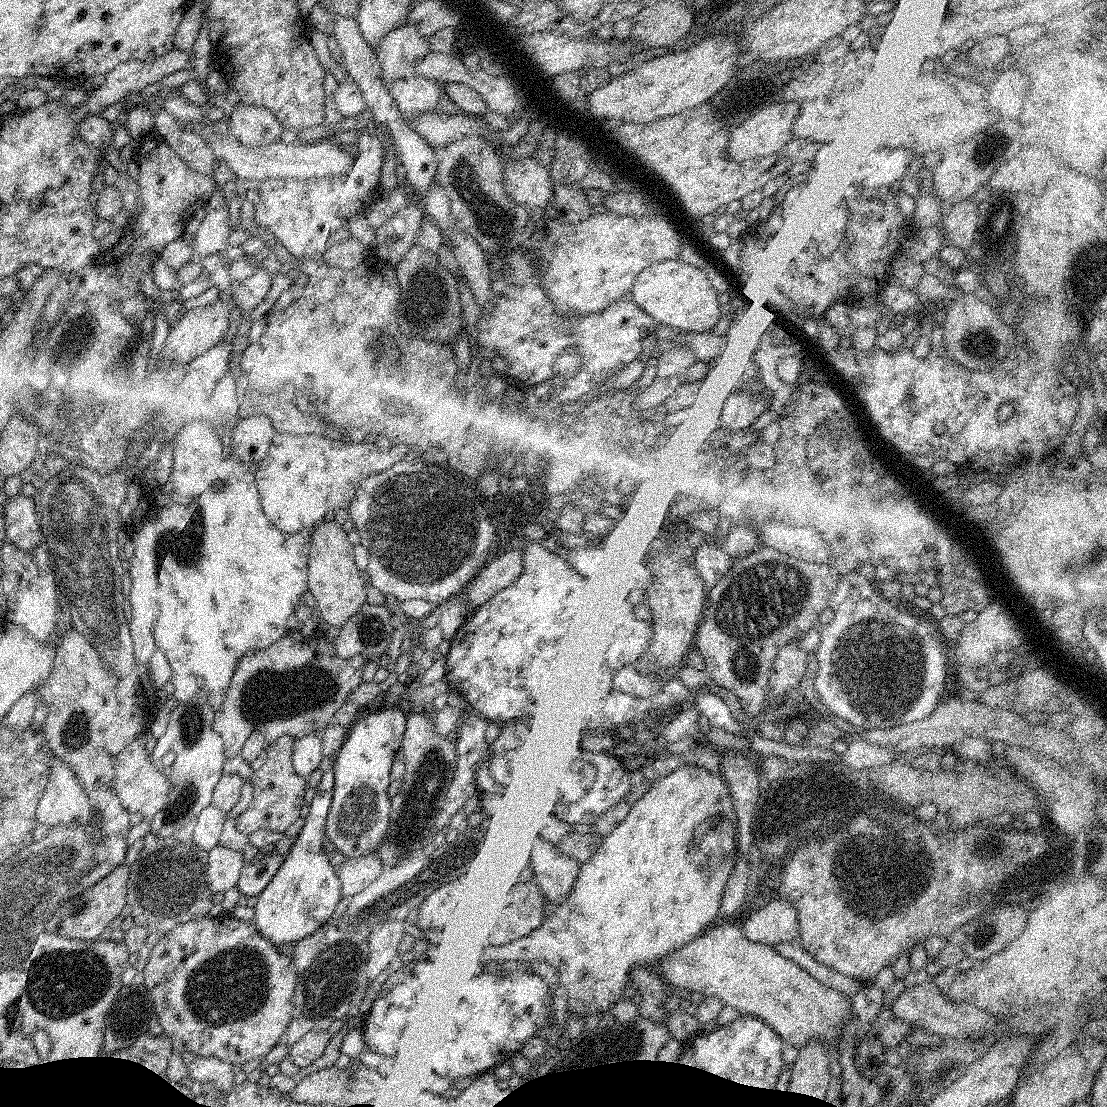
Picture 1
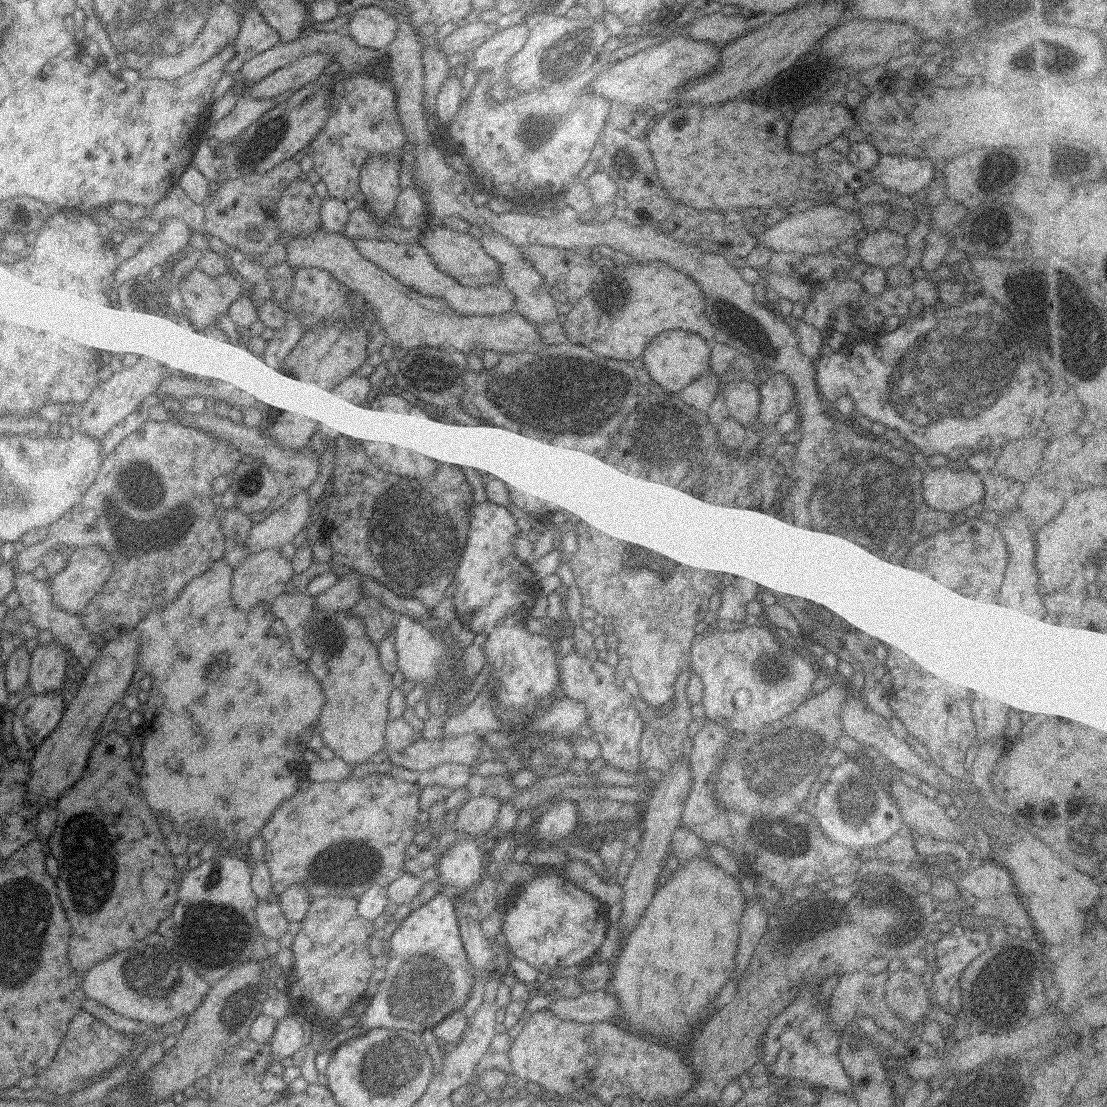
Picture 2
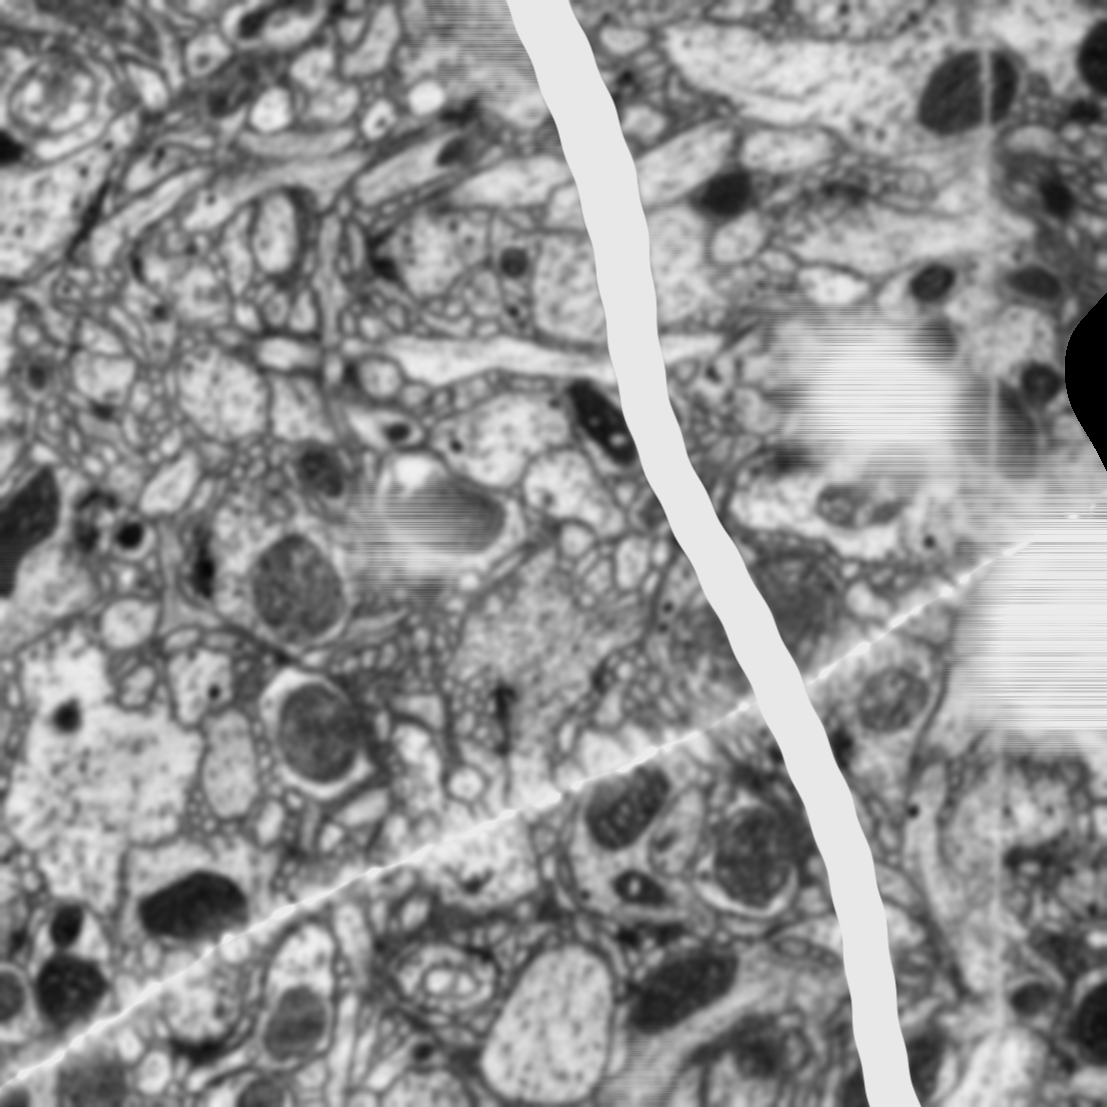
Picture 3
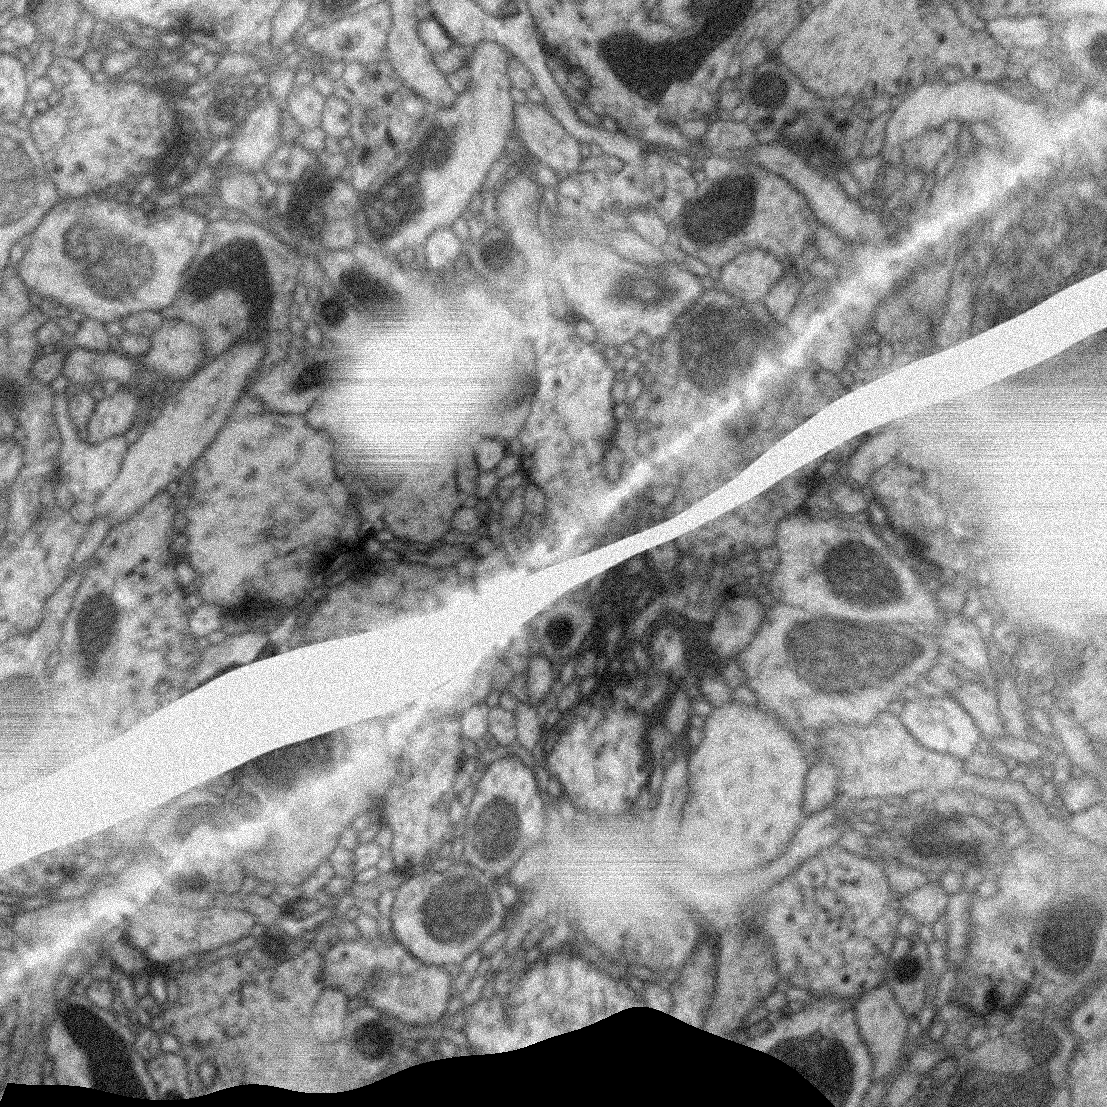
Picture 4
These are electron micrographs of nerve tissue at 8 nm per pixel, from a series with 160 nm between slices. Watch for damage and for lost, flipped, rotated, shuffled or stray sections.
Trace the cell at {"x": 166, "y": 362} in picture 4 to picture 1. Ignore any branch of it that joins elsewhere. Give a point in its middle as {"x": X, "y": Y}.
{"x": 20, "y": 443}

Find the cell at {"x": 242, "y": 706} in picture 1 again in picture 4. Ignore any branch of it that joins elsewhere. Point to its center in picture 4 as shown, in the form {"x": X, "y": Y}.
{"x": 438, "y": 598}

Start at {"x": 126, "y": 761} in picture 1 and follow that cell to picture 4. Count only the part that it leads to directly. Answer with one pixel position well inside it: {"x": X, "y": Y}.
{"x": 222, "y": 817}

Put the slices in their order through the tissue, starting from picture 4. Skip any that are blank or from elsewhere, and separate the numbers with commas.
4, 2, 3, 1

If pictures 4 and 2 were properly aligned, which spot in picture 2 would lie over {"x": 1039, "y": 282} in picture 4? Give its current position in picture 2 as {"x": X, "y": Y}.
{"x": 950, "y": 358}

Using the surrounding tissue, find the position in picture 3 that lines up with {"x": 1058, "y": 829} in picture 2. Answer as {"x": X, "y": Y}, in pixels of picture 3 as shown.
{"x": 992, "y": 889}

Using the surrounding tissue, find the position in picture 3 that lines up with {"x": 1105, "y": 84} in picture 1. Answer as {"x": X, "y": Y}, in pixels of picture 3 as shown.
{"x": 1025, "y": 223}

